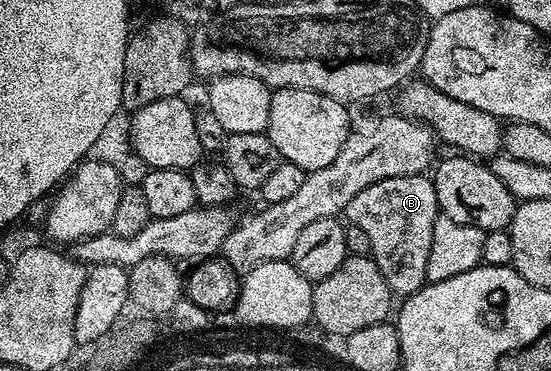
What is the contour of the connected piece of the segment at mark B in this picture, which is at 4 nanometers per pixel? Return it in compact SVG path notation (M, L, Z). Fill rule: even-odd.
M427 174L394 176L373 182L373 186L365 186L365 190L349 202L345 213L350 223L365 230L371 247L370 257L377 270L381 270L391 293L399 298L417 294L417 290L428 283L429 246L433 246L433 226L439 215L435 181Z

